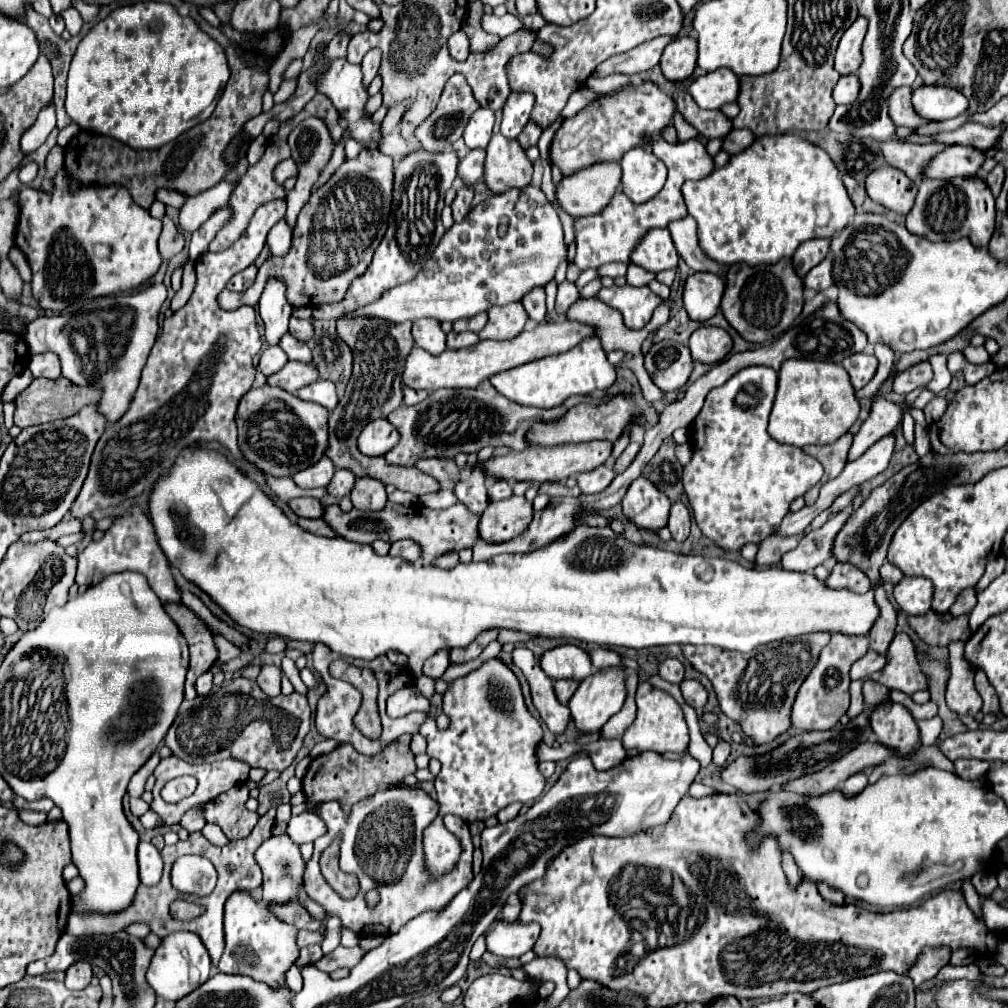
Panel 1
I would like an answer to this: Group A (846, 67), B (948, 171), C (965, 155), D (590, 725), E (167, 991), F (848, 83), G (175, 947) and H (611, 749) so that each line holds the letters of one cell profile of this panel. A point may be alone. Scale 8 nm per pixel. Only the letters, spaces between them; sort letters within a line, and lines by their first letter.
A
B C
D
E G
F
H

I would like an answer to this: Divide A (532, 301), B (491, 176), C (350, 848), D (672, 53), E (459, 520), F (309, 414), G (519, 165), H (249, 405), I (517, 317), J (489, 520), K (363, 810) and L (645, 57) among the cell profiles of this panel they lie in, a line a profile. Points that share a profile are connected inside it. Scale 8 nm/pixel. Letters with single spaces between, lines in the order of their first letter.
A
B G
C K
D
E
F H
I
J
L

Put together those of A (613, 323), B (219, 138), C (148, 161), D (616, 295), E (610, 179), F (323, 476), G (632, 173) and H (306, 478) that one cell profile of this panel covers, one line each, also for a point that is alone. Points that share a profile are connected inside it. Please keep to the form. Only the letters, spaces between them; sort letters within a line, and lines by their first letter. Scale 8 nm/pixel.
A
B C
D
E
F H
G

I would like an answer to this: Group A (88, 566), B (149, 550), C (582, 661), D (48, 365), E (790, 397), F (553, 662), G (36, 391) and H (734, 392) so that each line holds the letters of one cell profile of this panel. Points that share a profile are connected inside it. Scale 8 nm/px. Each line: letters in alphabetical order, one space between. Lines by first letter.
A B
C F
D
E
G
H

